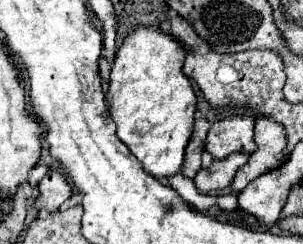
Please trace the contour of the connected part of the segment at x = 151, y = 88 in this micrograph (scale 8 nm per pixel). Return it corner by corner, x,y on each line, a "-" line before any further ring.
136,25
116,53
106,91
108,111
118,127
118,139
136,155
144,171
170,177
180,171
184,149
194,129
196,93
182,73
186,49
170,33

